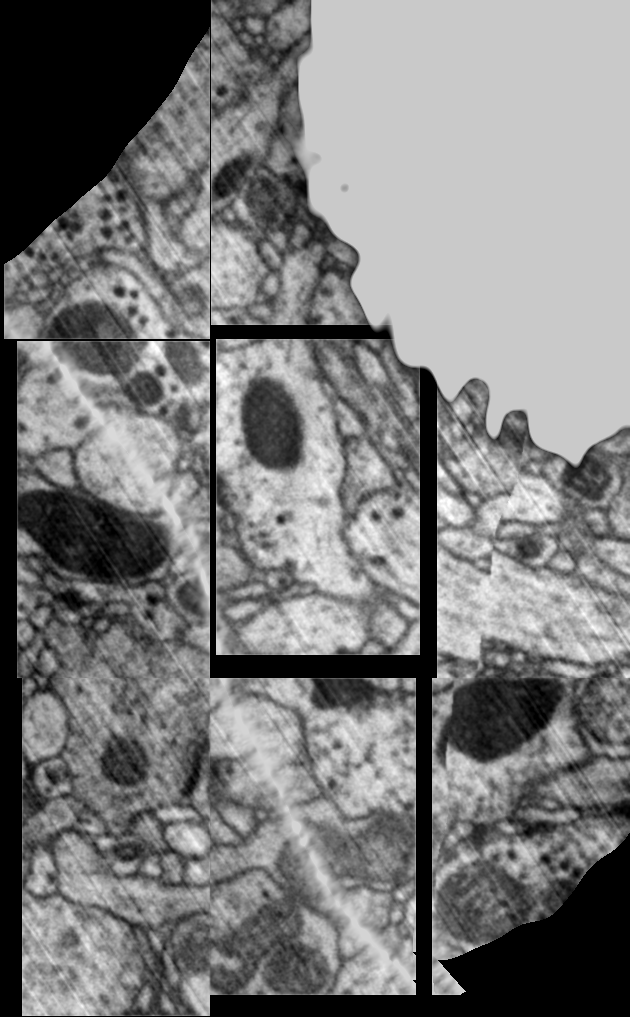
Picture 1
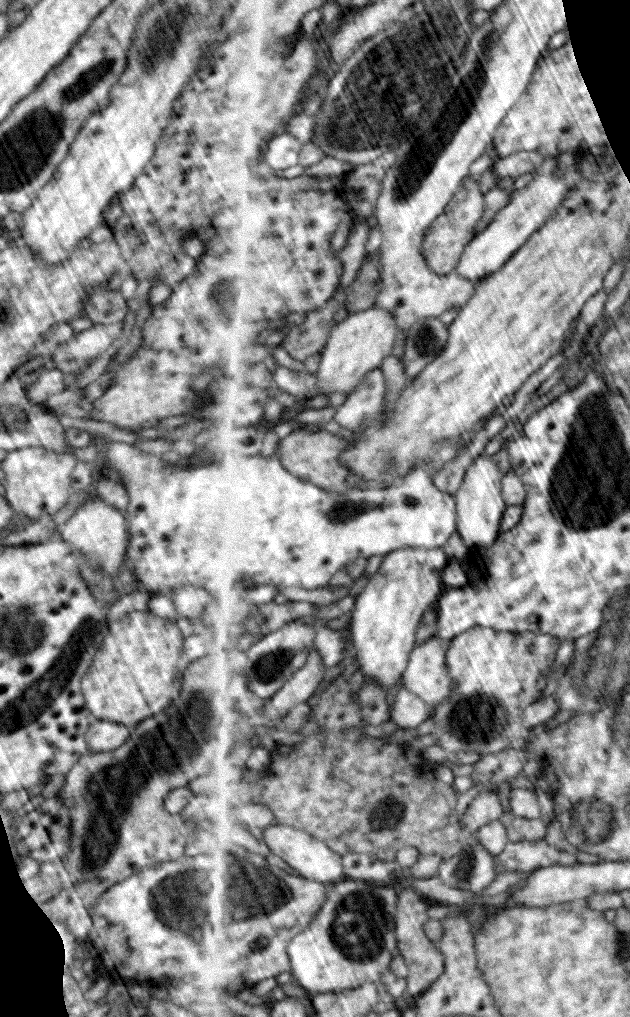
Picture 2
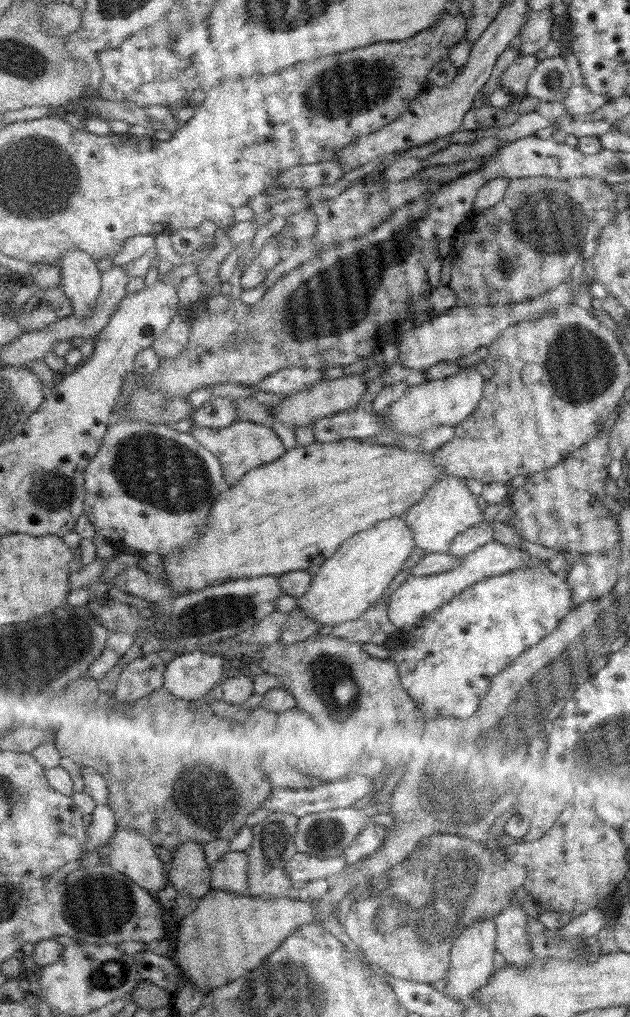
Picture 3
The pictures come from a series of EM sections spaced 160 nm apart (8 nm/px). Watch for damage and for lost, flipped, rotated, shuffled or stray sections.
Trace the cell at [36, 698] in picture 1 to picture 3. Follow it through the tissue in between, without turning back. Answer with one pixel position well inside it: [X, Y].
[132, 855]

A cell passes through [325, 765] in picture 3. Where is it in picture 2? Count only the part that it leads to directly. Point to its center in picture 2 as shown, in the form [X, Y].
[428, 675]

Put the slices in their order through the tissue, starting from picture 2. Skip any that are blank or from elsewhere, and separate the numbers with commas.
2, 1, 3

